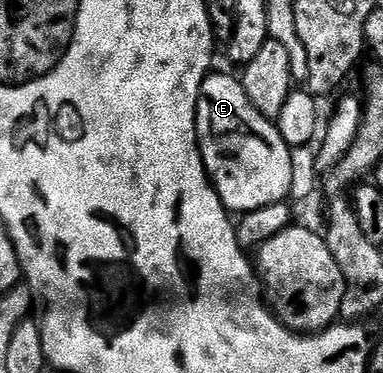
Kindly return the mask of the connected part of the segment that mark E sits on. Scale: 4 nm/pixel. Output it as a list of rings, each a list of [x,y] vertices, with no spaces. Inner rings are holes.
[[[214,71],[204,79],[198,96],[198,146],[206,173],[227,210],[238,215],[251,213],[260,207],[285,202],[290,197],[292,150],[284,143],[277,124],[264,119],[264,115],[252,107],[252,99],[248,99],[237,76],[229,77],[226,73]]]

